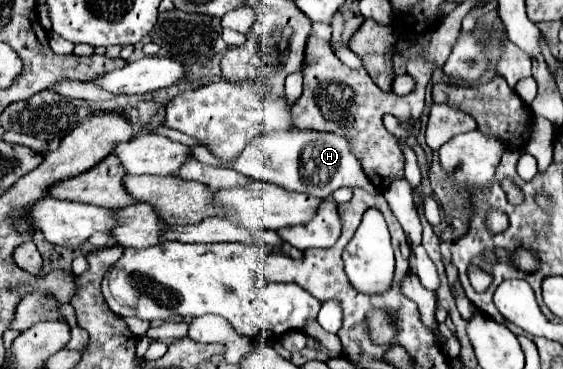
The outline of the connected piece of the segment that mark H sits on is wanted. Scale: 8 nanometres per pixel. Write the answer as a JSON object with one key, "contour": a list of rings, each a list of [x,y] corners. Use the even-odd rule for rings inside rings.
{"contour":[[[293,128],[291,132],[271,132],[271,136],[259,136],[247,144],[247,148],[231,162],[219,160],[217,156],[211,156],[211,152],[205,146],[193,146],[193,156],[205,164],[217,166],[217,168],[233,168],[241,174],[247,174],[253,180],[271,182],[287,190],[295,192],[307,192],[317,198],[327,198],[331,192],[335,192],[341,186],[359,186],[373,196],[379,196],[381,192],[367,180],[363,168],[359,168],[357,156],[351,152],[351,144],[343,140],[343,136],[335,136],[333,132],[315,132],[315,130],[299,130]]]}

